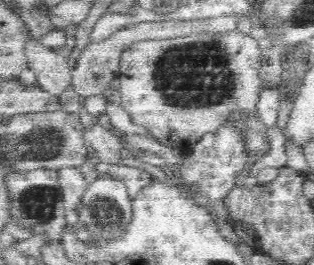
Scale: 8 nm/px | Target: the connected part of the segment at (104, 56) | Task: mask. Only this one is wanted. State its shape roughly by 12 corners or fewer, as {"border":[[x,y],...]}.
{"border":[[237,18],[125,26],[89,43],[74,63],[76,96],[100,97],[131,44],[203,30],[236,30]]}

